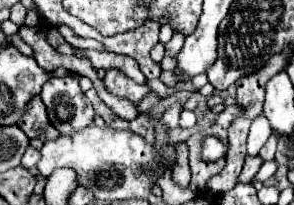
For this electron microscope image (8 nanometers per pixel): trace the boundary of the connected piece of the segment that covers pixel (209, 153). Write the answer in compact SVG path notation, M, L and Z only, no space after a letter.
M208 135L202 141L202 159L204 161L218 161L222 157L226 157L228 153L228 143L224 143L222 139Z

